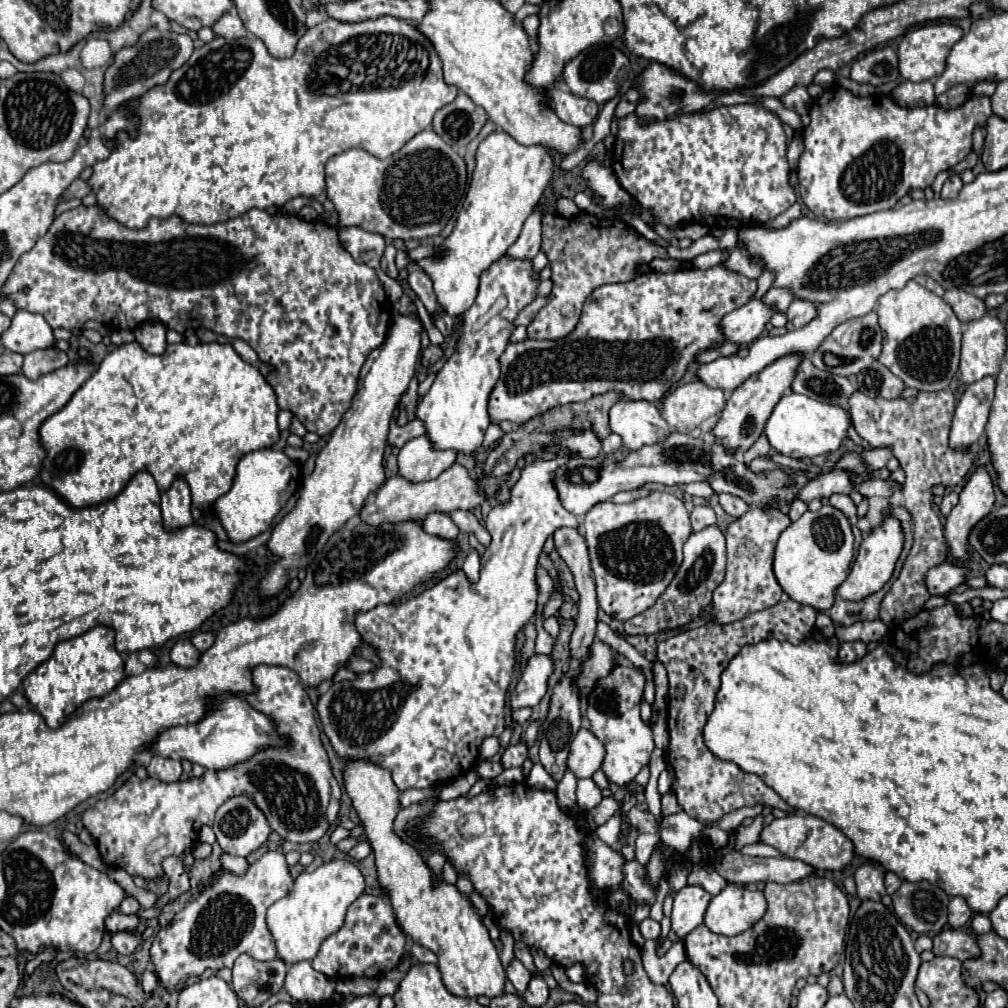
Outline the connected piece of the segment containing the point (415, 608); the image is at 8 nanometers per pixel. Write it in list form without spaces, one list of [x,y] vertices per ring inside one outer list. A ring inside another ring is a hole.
[[[558,452],[556,456],[552,458],[544,458],[544,456],[536,456],[528,466],[522,468],[522,474],[518,478],[518,482],[512,486],[510,490],[510,500],[492,508],[492,512],[488,514],[486,518],[486,530],[490,532],[492,536],[492,542],[490,546],[486,548],[484,556],[482,556],[482,570],[480,570],[480,580],[478,584],[470,584],[464,576],[464,572],[454,572],[450,574],[448,578],[440,580],[436,586],[424,590],[422,594],[418,594],[416,598],[412,600],[406,600],[402,604],[380,604],[368,612],[362,612],[358,614],[356,618],[356,628],[360,630],[364,642],[370,642],[380,658],[382,658],[382,664],[378,666],[376,672],[370,672],[370,674],[360,674],[354,682],[340,682],[338,684],[332,684],[318,700],[318,714],[320,714],[320,720],[324,724],[324,732],[326,736],[330,738],[336,754],[346,760],[346,758],[368,758],[384,768],[388,768],[392,772],[392,780],[396,782],[396,786],[404,792],[406,788],[428,788],[432,784],[444,784],[444,782],[450,782],[452,778],[472,770],[476,766],[476,762],[480,760],[478,756],[478,746],[480,742],[484,740],[484,736],[500,736],[502,730],[504,730],[504,704],[506,704],[506,690],[512,682],[512,672],[514,672],[514,642],[516,642],[516,632],[530,620],[530,616],[536,612],[536,598],[538,598],[538,588],[536,588],[536,564],[538,564],[538,556],[542,552],[542,546],[546,542],[548,536],[552,536],[558,528],[562,526],[578,526],[578,518],[574,514],[570,514],[562,502],[560,502],[560,496],[558,496],[558,490],[556,490],[556,472],[558,468],[562,468],[564,464],[568,462],[568,458]]]

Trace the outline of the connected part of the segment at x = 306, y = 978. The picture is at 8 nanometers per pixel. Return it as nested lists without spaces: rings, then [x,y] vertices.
[[[294,962],[288,968],[284,990],[298,1002],[306,1004],[322,1004],[334,994],[334,980],[316,972],[310,962]]]

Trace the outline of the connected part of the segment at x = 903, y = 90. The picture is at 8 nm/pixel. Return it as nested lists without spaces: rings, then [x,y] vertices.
[[[904,80],[892,90],[892,98],[900,106],[914,108],[914,106],[934,104],[936,94],[934,94],[934,88],[932,88],[930,80],[924,80],[924,82],[908,82],[908,80]]]

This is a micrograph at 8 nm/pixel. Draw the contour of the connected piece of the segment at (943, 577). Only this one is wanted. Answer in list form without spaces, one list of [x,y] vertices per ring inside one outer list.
[[[938,564],[934,568],[928,570],[926,574],[926,588],[932,596],[940,596],[940,594],[948,594],[952,592],[956,586],[960,586],[964,582],[968,568],[958,566],[958,564]]]

